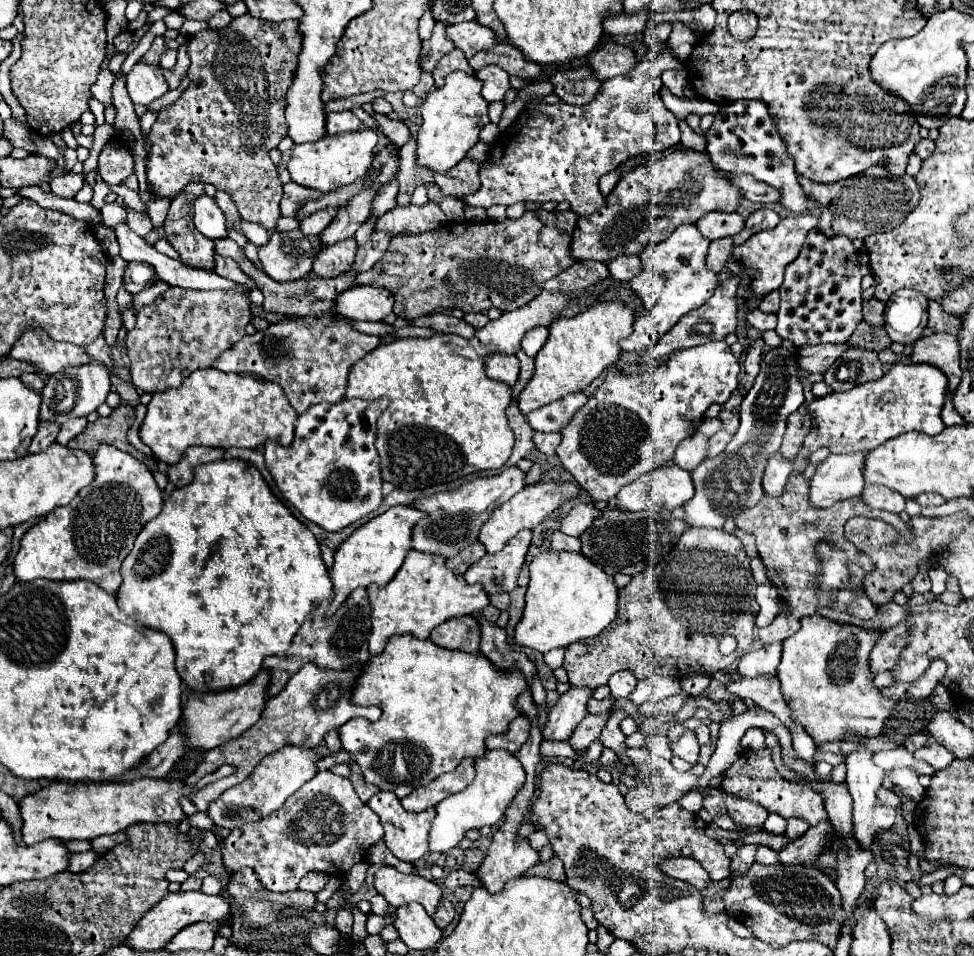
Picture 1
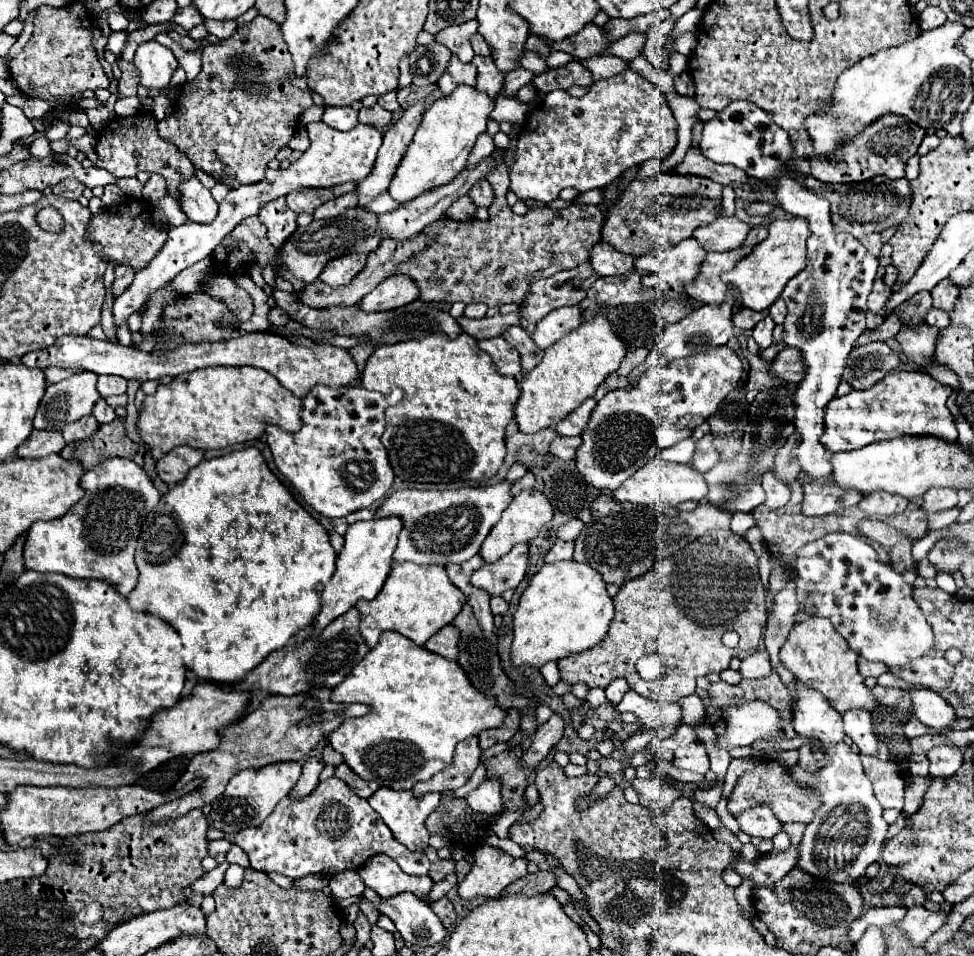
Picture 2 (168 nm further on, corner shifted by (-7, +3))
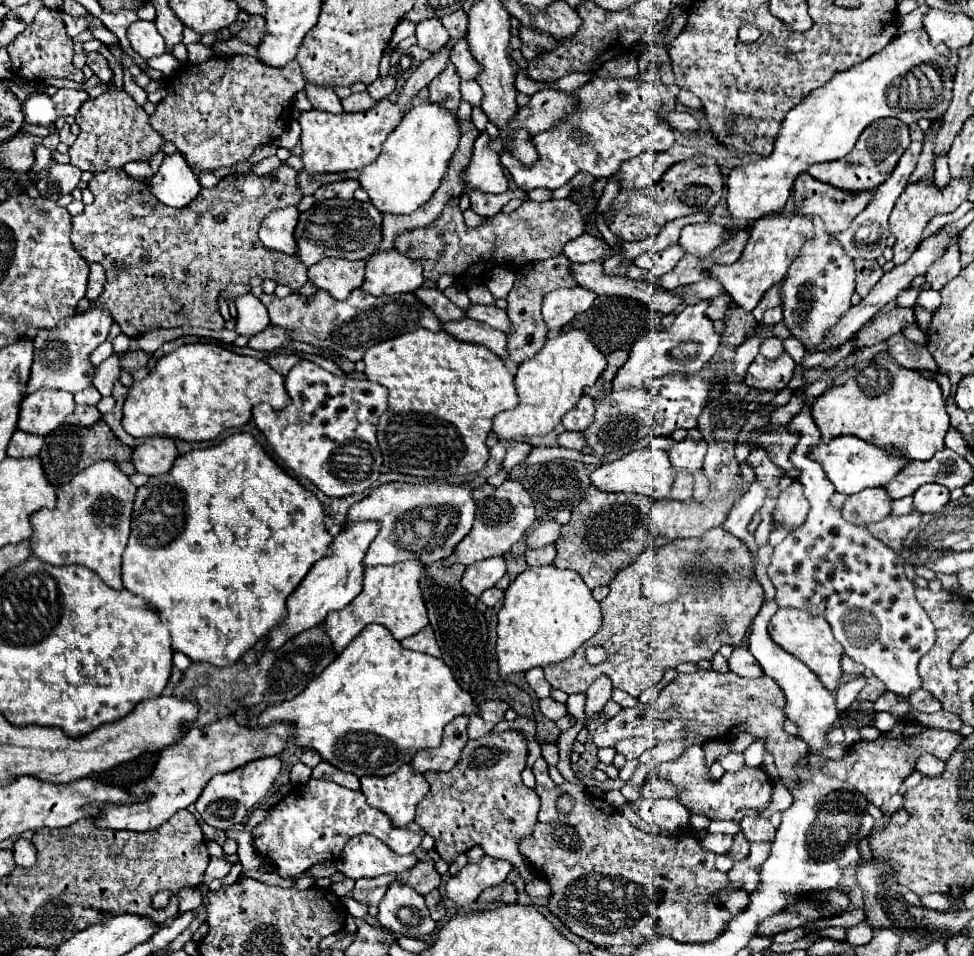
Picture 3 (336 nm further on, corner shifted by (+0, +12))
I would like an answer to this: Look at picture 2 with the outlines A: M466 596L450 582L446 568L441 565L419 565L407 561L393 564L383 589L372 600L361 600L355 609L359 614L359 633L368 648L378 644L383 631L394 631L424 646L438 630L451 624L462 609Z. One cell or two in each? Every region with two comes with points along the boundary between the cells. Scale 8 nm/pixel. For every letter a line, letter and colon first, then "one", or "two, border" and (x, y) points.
A: one

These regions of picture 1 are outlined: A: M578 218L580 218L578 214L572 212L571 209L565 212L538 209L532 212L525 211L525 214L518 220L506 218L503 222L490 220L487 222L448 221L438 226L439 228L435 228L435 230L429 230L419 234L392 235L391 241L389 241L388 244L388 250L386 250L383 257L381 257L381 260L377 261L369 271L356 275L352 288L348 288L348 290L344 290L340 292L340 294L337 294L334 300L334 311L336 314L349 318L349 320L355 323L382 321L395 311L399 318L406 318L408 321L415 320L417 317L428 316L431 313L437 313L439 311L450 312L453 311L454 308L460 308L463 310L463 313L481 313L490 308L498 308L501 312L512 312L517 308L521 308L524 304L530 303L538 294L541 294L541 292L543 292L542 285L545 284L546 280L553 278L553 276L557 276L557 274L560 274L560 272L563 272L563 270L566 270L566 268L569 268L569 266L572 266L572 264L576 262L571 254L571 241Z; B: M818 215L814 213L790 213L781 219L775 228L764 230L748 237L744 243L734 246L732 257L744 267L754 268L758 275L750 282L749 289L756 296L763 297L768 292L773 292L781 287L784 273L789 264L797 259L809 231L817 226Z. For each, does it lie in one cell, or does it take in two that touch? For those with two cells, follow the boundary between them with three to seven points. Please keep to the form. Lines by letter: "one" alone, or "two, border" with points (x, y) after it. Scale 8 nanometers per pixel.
A: two, border (354, 285), (365, 284), (384, 287), (392, 296), (396, 310)
B: one

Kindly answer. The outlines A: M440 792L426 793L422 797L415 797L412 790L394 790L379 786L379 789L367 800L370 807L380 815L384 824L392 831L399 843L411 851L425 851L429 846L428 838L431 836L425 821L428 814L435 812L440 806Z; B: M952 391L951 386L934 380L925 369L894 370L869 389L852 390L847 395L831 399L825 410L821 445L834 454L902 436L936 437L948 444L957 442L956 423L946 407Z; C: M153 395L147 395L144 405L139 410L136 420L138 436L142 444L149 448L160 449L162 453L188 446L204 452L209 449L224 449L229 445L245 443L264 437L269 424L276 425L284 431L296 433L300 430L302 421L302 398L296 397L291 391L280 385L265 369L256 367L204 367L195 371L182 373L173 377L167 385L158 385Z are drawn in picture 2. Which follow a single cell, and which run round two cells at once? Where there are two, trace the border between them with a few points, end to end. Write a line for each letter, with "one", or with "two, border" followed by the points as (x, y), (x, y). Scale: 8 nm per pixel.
A: one
B: one
C: one

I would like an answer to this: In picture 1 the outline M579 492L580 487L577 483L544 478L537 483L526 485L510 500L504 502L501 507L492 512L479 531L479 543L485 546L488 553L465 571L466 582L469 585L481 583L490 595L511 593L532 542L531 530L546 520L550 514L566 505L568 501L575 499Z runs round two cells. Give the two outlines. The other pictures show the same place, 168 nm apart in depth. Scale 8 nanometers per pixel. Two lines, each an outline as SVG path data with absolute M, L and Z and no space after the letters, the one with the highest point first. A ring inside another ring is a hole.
M544 478L537 483L526 485L510 500L493 511L492 515L483 523L478 536L479 543L485 546L489 554L499 552L521 529L535 528L540 522L546 520L550 514L566 505L571 499L575 499L579 492L580 487L577 483L570 481L561 482Z
M521 529L499 552L485 554L465 571L469 585L481 583L487 594L511 593L532 542L532 529Z

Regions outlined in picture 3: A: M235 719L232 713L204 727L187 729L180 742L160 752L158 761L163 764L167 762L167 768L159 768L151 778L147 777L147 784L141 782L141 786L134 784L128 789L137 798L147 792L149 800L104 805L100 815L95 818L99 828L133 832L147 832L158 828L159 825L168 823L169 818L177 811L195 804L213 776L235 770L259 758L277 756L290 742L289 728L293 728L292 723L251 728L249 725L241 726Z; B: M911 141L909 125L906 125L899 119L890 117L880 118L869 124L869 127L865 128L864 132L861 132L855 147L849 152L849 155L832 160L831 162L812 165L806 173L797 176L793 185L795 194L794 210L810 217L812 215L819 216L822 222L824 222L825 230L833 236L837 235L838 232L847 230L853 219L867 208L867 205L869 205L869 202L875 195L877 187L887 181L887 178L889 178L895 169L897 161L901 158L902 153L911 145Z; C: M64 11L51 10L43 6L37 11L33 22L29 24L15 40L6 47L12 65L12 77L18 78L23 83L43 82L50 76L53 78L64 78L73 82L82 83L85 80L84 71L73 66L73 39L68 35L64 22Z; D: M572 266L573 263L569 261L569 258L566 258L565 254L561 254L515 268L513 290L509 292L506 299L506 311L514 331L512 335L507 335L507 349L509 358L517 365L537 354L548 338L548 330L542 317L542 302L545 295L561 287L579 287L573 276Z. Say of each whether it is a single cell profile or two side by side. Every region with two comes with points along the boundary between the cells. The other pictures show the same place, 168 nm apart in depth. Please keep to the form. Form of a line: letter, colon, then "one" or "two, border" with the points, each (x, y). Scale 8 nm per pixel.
A: one
B: two, border (806, 173), (846, 190), (856, 191), (876, 187)
C: one
D: one

